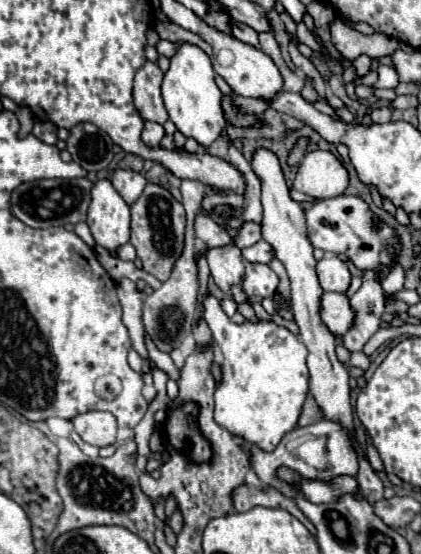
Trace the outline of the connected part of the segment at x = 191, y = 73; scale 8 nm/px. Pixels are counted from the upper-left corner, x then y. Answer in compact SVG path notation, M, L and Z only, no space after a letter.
M177 43L177 53L171 57L171 65L163 75L161 93L169 119L185 137L197 139L199 145L203 147L211 145L225 129L223 109L219 107L223 93L215 85L215 71L211 65L211 57L197 45Z

